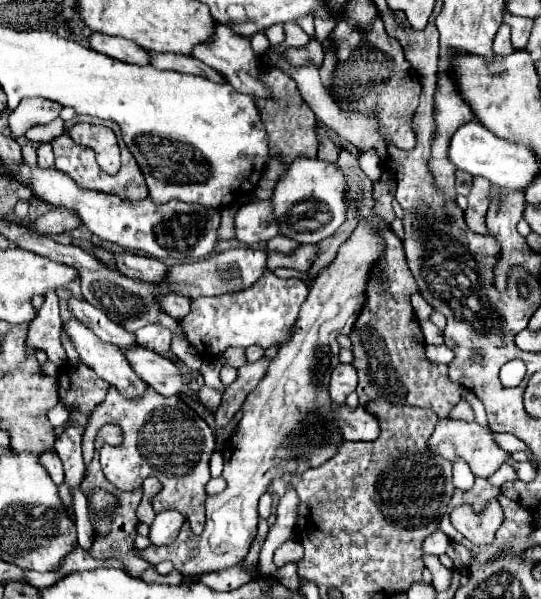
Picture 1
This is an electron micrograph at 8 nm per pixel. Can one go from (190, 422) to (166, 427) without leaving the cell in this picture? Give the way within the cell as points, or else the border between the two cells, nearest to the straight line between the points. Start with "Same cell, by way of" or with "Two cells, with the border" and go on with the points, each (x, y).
Same cell, by way of (178, 426)

